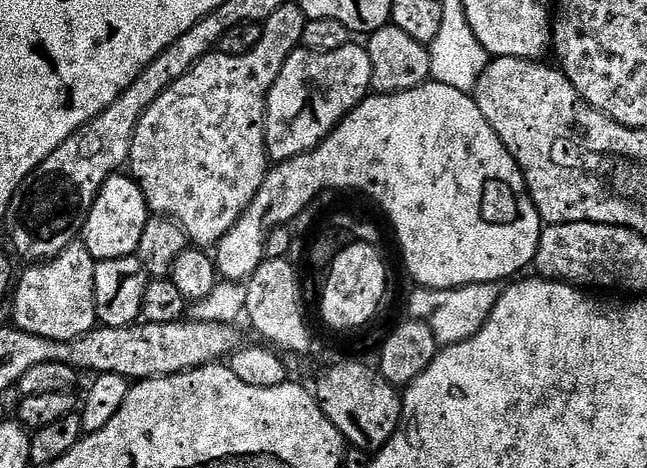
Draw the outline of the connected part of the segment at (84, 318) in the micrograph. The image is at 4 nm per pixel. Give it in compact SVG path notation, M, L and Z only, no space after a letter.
M73 242L51 260L25 267L28 269L21 276L19 273L10 300L15 327L47 340L77 340L91 332L98 324L94 298L96 266L97 261L85 250L83 243Z

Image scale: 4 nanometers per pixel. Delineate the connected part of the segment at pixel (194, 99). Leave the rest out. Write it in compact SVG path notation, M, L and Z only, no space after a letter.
M284 3L278 10L274 10L274 14L270 14L268 20L263 21L264 33L258 42L258 46L254 46L254 50L250 50L250 54L246 54L245 56L227 56L226 54L222 54L219 50L216 50L209 55L203 56L186 75L175 80L173 84L144 111L142 118L138 122L136 133L132 136L132 149L128 155L130 161L130 175L132 179L135 180L136 185L142 190L142 194L146 198L149 209L151 209L153 213L166 216L170 220L178 221L178 223L184 227L184 233L188 236L189 241L191 241L193 245L199 246L201 249L208 250L213 246L219 245L220 239L239 222L240 215L252 205L252 199L258 194L264 177L267 176L270 171L270 157L264 147L264 108L268 104L268 92L274 86L278 74L282 74L282 66L286 62L286 58L290 58L290 54L301 47L300 39L304 33L305 23L306 17L299 3Z

